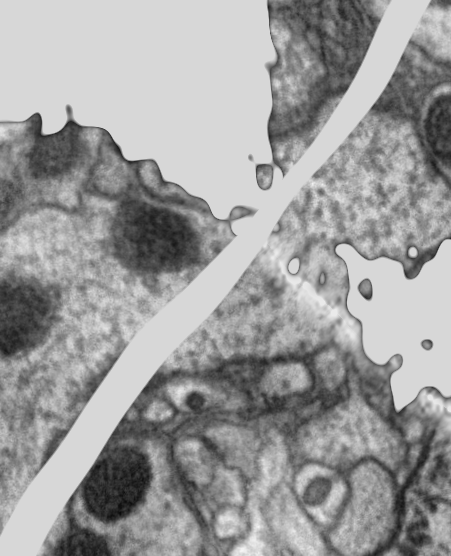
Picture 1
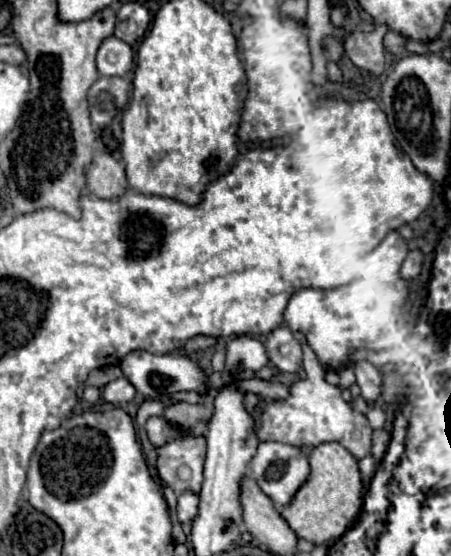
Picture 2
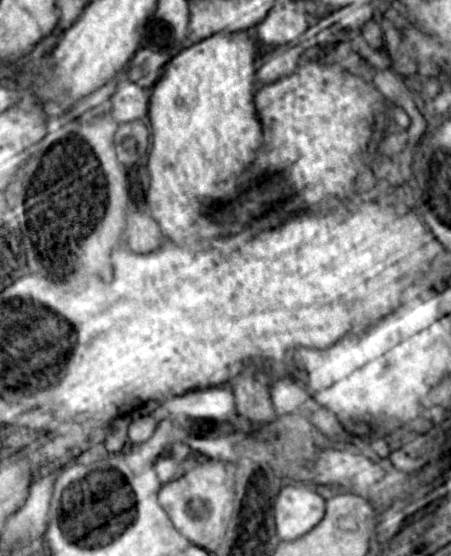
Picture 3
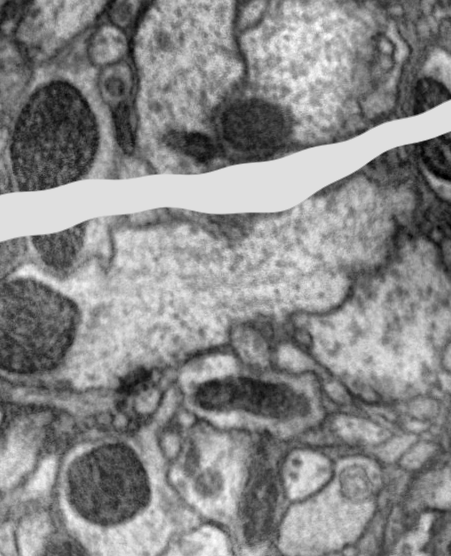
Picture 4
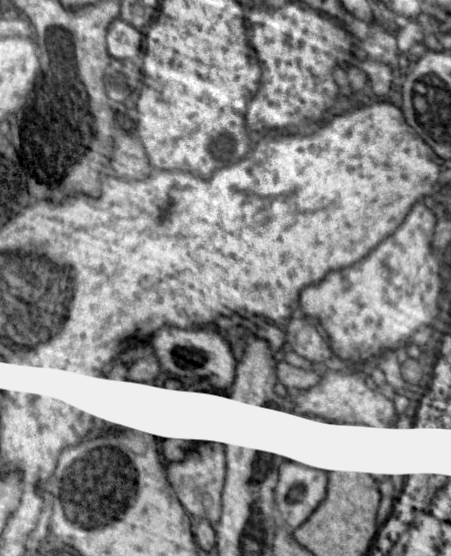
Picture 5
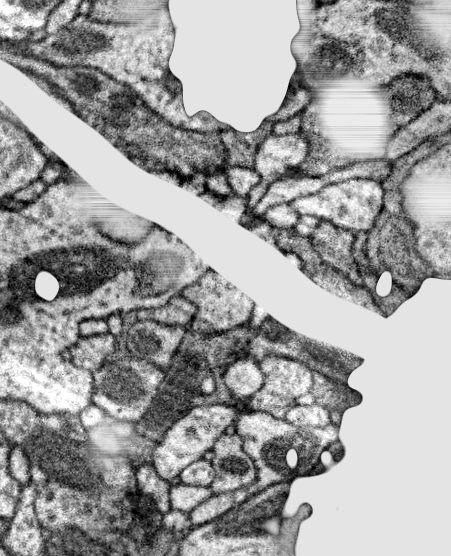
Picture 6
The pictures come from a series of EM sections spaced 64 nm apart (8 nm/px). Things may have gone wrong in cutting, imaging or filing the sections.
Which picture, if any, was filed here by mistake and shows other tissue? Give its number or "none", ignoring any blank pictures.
6

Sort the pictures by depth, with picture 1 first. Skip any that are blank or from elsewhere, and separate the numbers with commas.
1, 2, 5, 3, 4

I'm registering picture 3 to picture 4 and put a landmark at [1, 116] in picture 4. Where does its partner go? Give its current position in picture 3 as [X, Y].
[15, 170]

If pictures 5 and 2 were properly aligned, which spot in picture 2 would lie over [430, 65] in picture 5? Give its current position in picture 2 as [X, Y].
[414, 69]

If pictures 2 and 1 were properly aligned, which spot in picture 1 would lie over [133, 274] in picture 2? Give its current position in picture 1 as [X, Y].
[146, 275]

